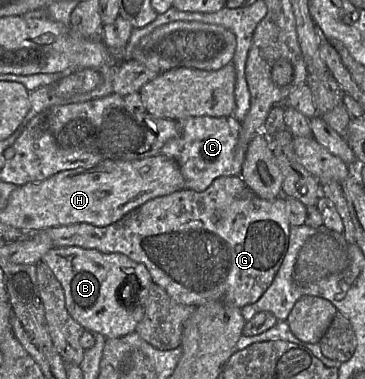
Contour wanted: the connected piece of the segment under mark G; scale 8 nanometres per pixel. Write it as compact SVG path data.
M239 175L221 176L216 178L207 189L201 192L182 189L168 195L151 199L108 226L98 227L88 223L77 223L43 229L41 231L31 233L30 237L36 234L46 234L50 238L53 248L78 246L84 249L95 249L102 253L124 254L131 260L144 264L149 271L153 282L162 287L177 303L188 306L200 306L211 301L220 301L229 306L242 308L245 305L256 302L269 287L286 254L291 225L288 221L285 209L285 198L286 197L284 195L281 195L273 200L262 199L246 186Z

